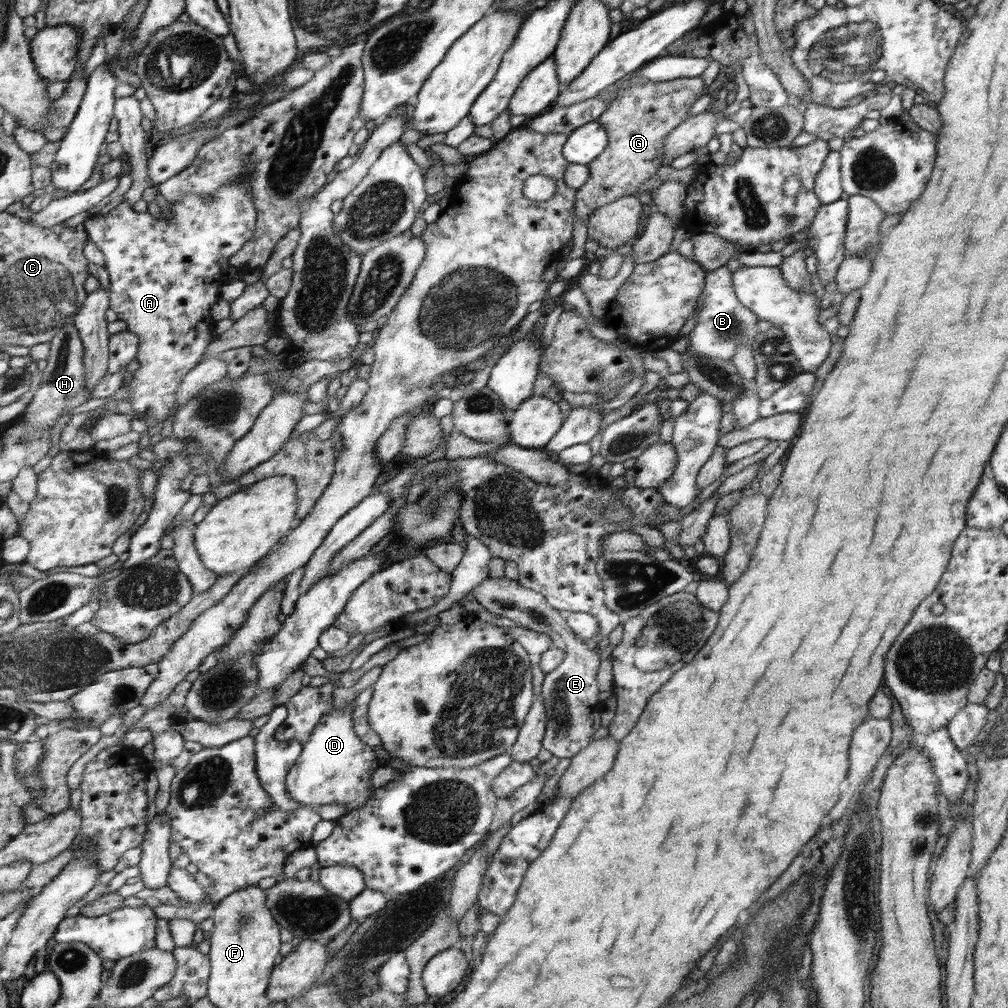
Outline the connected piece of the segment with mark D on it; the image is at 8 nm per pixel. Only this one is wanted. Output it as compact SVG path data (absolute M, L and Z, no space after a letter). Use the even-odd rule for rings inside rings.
M353 701L344 709L333 708L323 717L308 741L303 743L297 764L285 778L289 797L307 806L344 805L347 812L360 809L370 800L376 788L371 788L370 777L381 766L374 749L358 738L352 724Z

